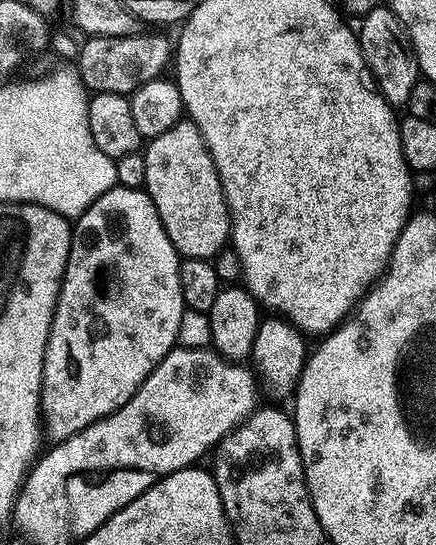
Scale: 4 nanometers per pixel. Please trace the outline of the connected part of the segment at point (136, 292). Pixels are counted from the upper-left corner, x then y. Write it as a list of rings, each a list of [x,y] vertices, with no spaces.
[[[112,187],[103,196],[96,198],[96,202],[92,202],[92,206],[88,206],[88,210],[84,210],[81,216],[73,221],[68,262],[62,275],[62,285],[52,318],[50,337],[44,354],[44,370],[42,371],[44,432],[49,439],[51,436],[51,441],[66,440],[72,434],[92,426],[92,422],[120,410],[120,406],[124,406],[124,402],[128,402],[132,398],[132,394],[136,394],[136,390],[140,390],[140,386],[146,381],[148,374],[152,374],[154,367],[176,347],[180,334],[180,318],[188,311],[180,290],[179,263],[179,254],[164,230],[164,222],[160,222],[160,214],[156,214],[156,206],[152,202],[152,198],[142,188]]]

